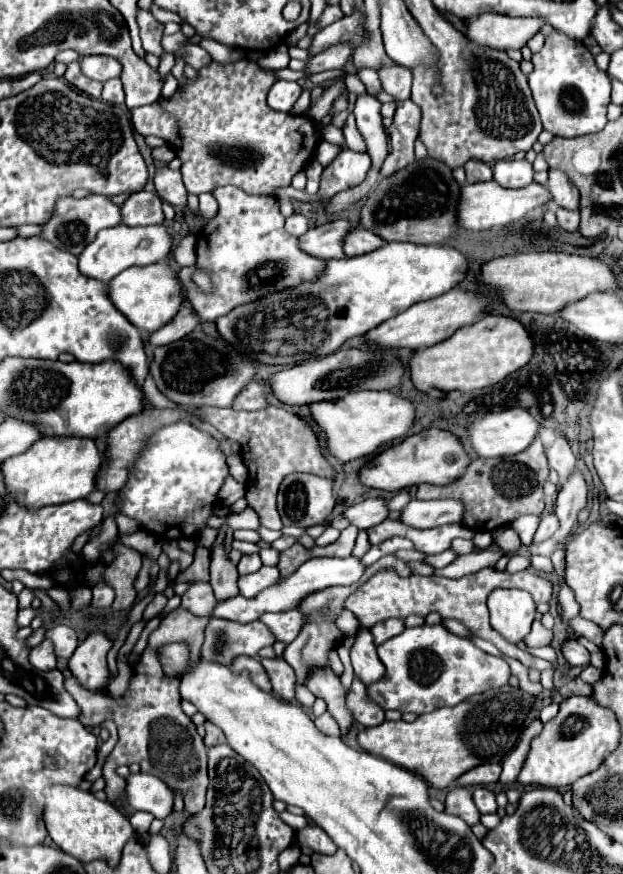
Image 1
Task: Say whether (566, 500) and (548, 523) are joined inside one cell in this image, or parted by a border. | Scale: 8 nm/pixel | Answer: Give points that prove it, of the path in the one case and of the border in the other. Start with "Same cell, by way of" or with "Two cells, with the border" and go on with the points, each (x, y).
Two cells, with the border (534, 543), (543, 543), (552, 538), (555, 532), (557, 532), (558, 527), (560, 527), (560, 522), (552, 511)

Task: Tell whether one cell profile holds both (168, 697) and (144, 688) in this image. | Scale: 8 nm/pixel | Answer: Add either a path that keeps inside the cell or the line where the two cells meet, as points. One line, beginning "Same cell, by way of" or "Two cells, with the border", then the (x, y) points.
Same cell, by way of (155, 698)

